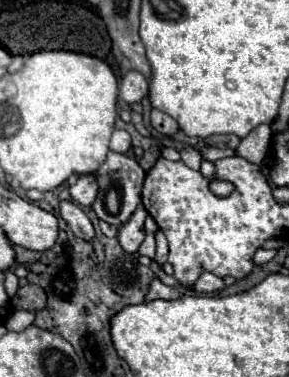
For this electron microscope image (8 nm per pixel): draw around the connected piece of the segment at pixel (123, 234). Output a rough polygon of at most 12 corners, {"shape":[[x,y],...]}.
{"shape":[[143,205],[119,231],[119,243],[127,253],[135,253],[145,239]]}

